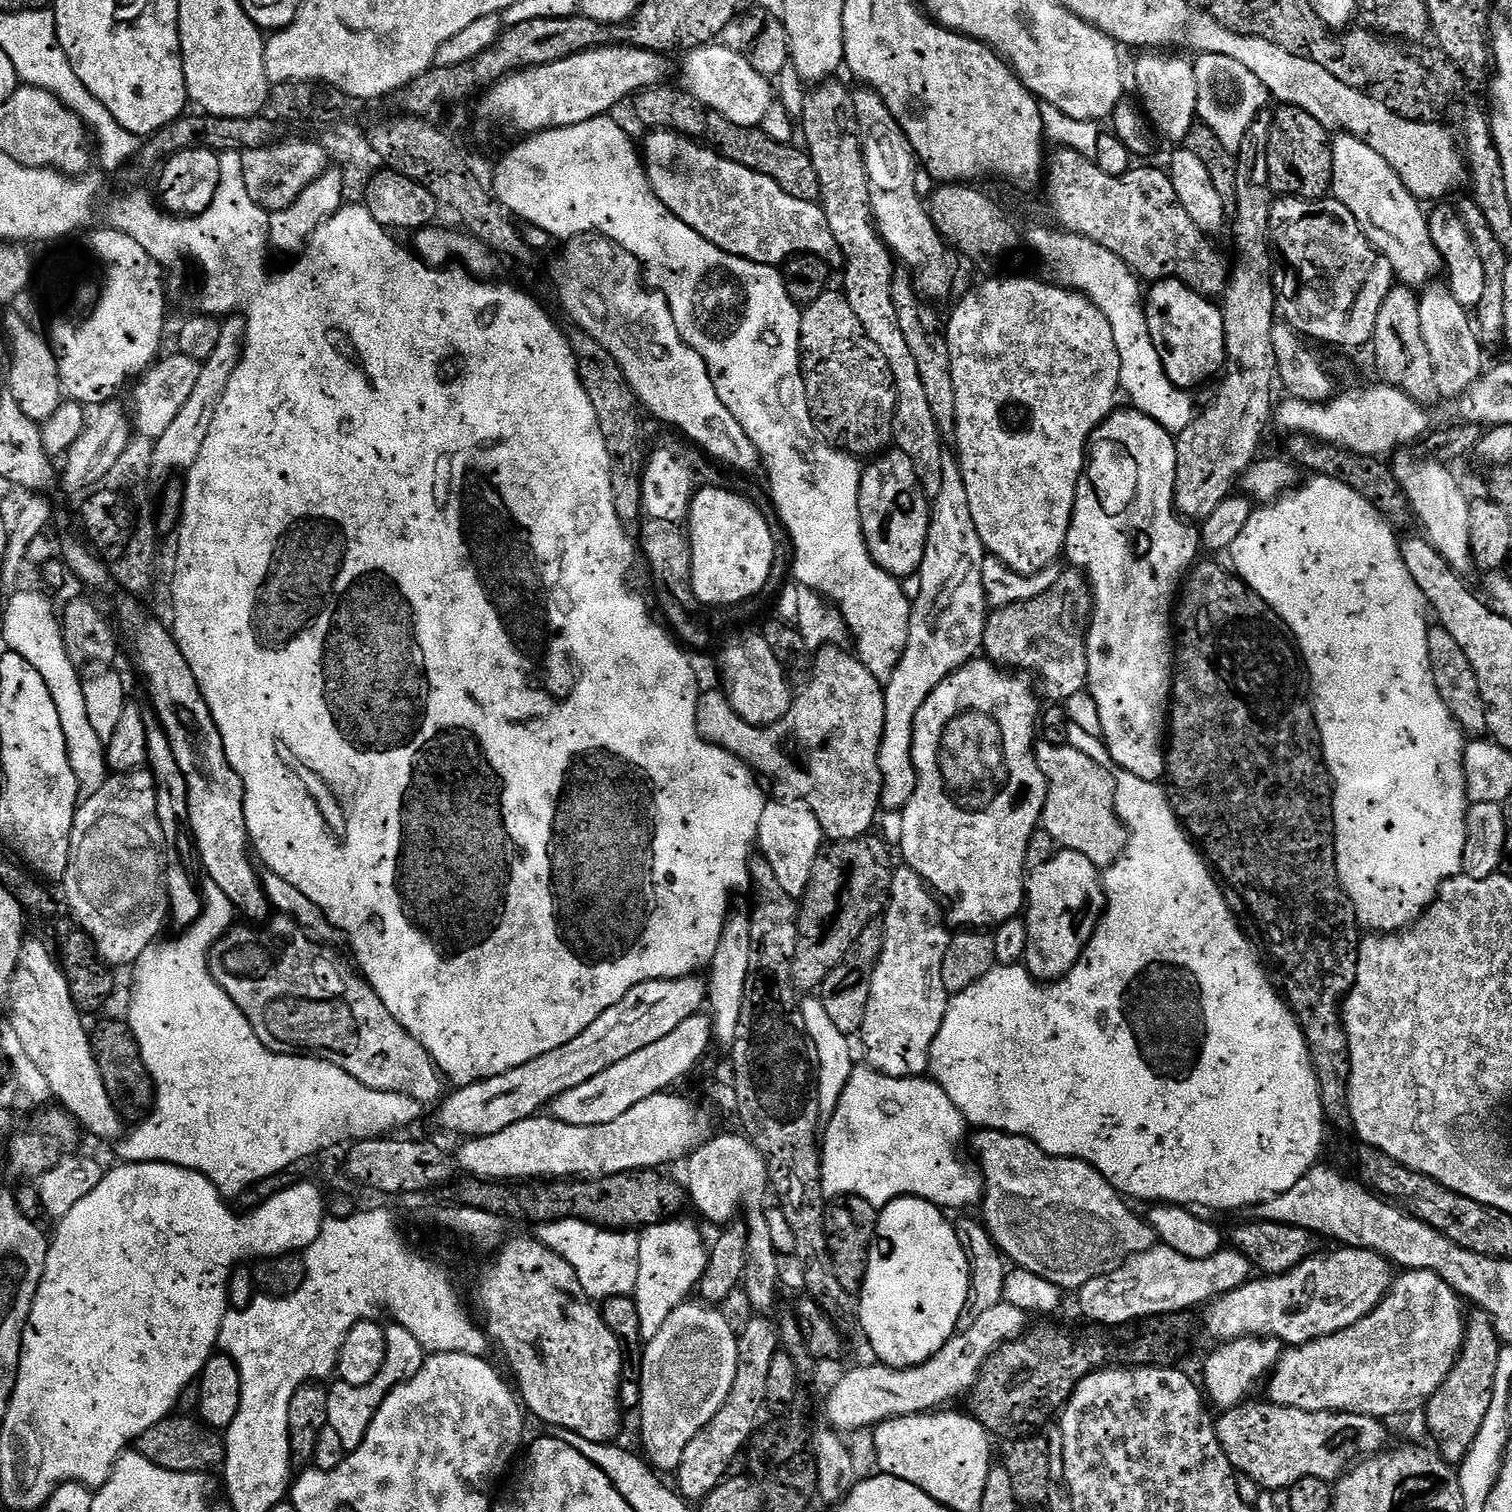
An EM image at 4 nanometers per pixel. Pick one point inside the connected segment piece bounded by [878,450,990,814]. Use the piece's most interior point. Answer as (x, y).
(952, 602)

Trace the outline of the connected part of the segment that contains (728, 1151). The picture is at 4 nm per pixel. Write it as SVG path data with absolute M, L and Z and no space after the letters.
M743 1134L737 1136L713 1135L701 1148L687 1157L688 1180L686 1192L690 1204L697 1208L708 1220L719 1226L727 1225L741 1215L740 1207L748 1211L748 1241L745 1250L745 1268L742 1292L748 1295L748 1304L753 1313L768 1314L778 1304L776 1288L780 1284L778 1274L778 1246L772 1237L772 1227L768 1225L768 1212L764 1208L764 1195L769 1195L768 1167L752 1141Z

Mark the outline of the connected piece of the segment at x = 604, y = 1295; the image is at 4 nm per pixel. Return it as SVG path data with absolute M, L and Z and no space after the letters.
M555 1220L535 1229L535 1239L545 1244L560 1260L570 1262L582 1290L593 1301L603 1302L615 1296L631 1297L638 1282L638 1250L640 1237L632 1230L598 1228L585 1220Z

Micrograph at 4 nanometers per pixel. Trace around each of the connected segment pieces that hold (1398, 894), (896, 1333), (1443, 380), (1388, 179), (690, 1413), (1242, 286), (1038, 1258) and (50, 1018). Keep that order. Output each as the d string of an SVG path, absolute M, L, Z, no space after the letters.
M1313 475L1308 479L1312 480L1306 481L1305 484L1303 481L1299 486L1293 488L1291 492L1281 496L1280 499L1275 501L1271 506L1253 511L1250 522L1246 526L1246 530L1242 530L1242 534L1238 534L1238 539L1236 539L1234 546L1230 550L1230 557L1232 556L1233 564L1231 564L1231 567L1234 569L1235 575L1239 576L1252 591L1258 593L1259 596L1278 613L1280 616L1280 623L1292 633L1292 639L1295 640L1299 655L1302 657L1302 663L1310 681L1312 710L1316 713L1316 725L1320 731L1320 745L1324 748L1324 765L1328 768L1328 774L1332 782L1332 809L1334 810L1334 826L1336 827L1336 865L1338 866L1338 874L1342 879L1344 893L1352 898L1352 905L1356 911L1356 919L1361 929L1371 930L1376 934L1395 934L1404 931L1405 928L1415 924L1417 920L1421 919L1436 900L1436 896L1440 892L1440 887L1450 878L1461 875L1464 867L1462 854L1466 850L1466 822L1468 821L1468 810L1470 807L1468 783L1464 777L1464 749L1466 747L1466 737L1464 731L1456 724L1456 719L1450 714L1448 707L1442 702L1442 698L1434 686L1432 667L1430 666L1430 654L1428 653L1428 629L1430 627L1430 621L1424 617L1424 612L1426 613L1426 601L1422 590L1418 590L1418 582L1414 582L1410 570L1406 570L1402 544L1399 539L1396 541L1396 536L1392 533L1392 531L1394 531L1393 525L1381 516L1378 509L1373 506L1369 500L1362 498L1362 494L1358 494L1354 491L1345 480L1335 480L1329 476L1317 475Z
M903 1196L879 1209L866 1278L858 1293L858 1320L860 1316L860 1328L876 1355L873 1357L888 1368L913 1368L926 1362L960 1328L960 1315L971 1293L972 1279L968 1277L968 1255L953 1221L944 1216L947 1215L936 1205L916 1196Z
M1436 282L1423 289L1420 296L1422 338L1426 338L1426 350L1430 350L1430 362L1434 362L1434 382L1438 382L1438 390L1441 397L1444 398L1447 396L1462 397L1474 386L1474 382L1480 379L1486 368L1486 363L1484 364L1485 349L1474 331L1473 321L1471 319L1468 321L1468 316L1470 316L1469 309L1463 308L1443 283Z
M1340 134L1337 137L1337 140L1335 137L1331 141L1331 195L1338 202L1342 202L1342 206L1346 206L1346 210L1350 210L1350 214L1354 214L1354 218L1358 222L1360 229L1363 230L1364 236L1372 244L1373 248L1380 253L1381 257L1390 262L1395 279L1401 285L1413 290L1420 290L1425 286L1431 285L1439 277L1436 275L1441 275L1442 261L1432 241L1428 216L1426 212L1420 209L1423 208L1421 201L1412 196L1410 190L1406 190L1406 186L1398 178L1398 174L1376 150L1370 150L1370 146L1366 146L1356 136Z
M703 1302L692 1303L679 1304L670 1314L670 1318L666 1318L666 1322L662 1322L662 1330L658 1330L658 1334L654 1334L654 1338L643 1345L644 1361L640 1364L640 1440L644 1443L645 1453L643 1452L643 1455L646 1457L647 1463L660 1474L675 1473L677 1466L682 1462L682 1454L686 1450L686 1446L690 1446L690 1442L694 1442L697 1434L712 1421L714 1414L718 1414L722 1410L726 1398L730 1398L730 1390L734 1390L734 1378L738 1374L737 1329L735 1327L732 1329L731 1322L720 1313L719 1307L709 1306Z
M1267 108L1259 112L1258 118L1250 124L1236 153L1235 202L1232 205L1236 214L1232 224L1232 236L1236 239L1236 269L1231 269L1230 279L1222 293L1222 315L1224 318L1224 337L1226 338L1226 363L1222 369L1224 381L1216 401L1197 415L1175 437L1176 442L1176 502L1175 509L1189 522L1203 522L1222 506L1227 496L1233 495L1244 471L1257 459L1260 439L1264 427L1274 416L1272 404L1272 380L1277 379L1272 325L1277 323L1276 291L1272 288L1272 242L1268 239L1270 226L1269 212L1274 203L1274 193L1269 186L1269 138L1275 111Z
M980 1130L975 1135L972 1148L980 1159L978 1172L984 1185L982 1220L997 1248L1015 1267L1030 1270L1030 1274L1038 1274L1062 1290L1079 1290L1086 1282L1118 1270L1131 1256L1157 1247L1156 1234L1147 1219L1139 1220L1128 1209L1129 1201L1085 1160L1051 1156L1032 1140L1009 1132Z
M32 938L25 939L21 944L16 959L16 969L10 978L6 1007L12 1011L10 1023L15 1034L18 1034L27 1057L38 1066L43 1077L48 1081L52 1096L60 1099L59 1107L67 1112L87 1135L89 1132L100 1140L119 1141L125 1131L124 1124L120 1121L120 1112L116 1109L117 1105L109 1098L106 1086L102 1082L100 1068L96 1065L96 1054L92 1050L89 1029L84 1029L84 1024L80 1021L82 1013L72 1001L70 986L59 963L54 959L49 945L47 948L42 941L32 940Z

